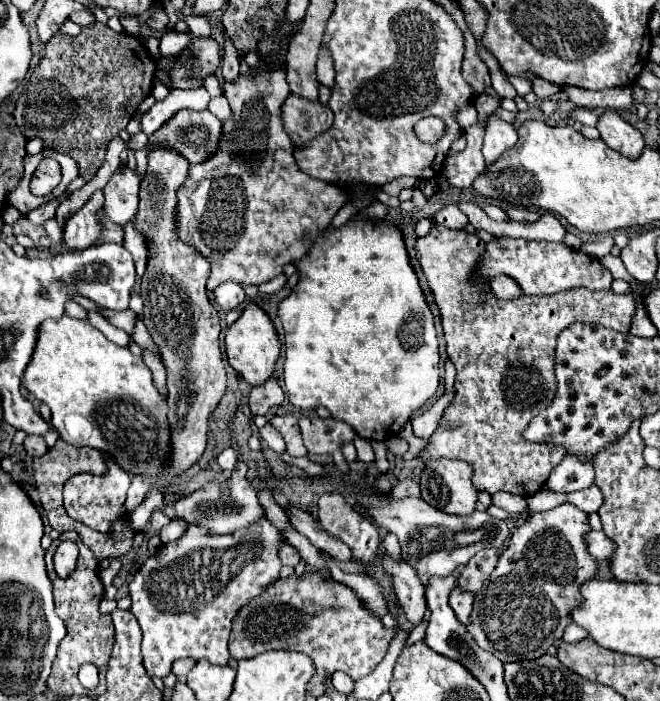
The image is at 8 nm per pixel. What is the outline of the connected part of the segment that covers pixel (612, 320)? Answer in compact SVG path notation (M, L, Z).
M433 223L431 231L425 237L419 237L415 243L417 261L421 265L423 275L433 291L435 303L441 311L441 325L447 341L447 355L457 367L455 377L455 399L445 409L441 425L431 435L427 447L419 453L421 459L433 457L453 457L463 459L475 465L473 485L479 491L497 493L507 491L521 497L531 497L541 491L549 473L563 461L567 449L563 445L553 443L531 443L523 437L523 431L529 427L533 417L539 411L547 409L557 395L557 379L555 379L555 343L563 329L573 323L595 323L607 329L615 329L619 333L629 333L631 321L635 317L637 305L631 293L617 295L613 291L605 293L589 293L587 289L573 289L565 293L555 293L553 297L525 297L521 295L517 301L499 301L491 295L489 289L477 289L471 283L473 269L477 257L481 255L483 241L479 241L473 233L447 229L439 223Z

